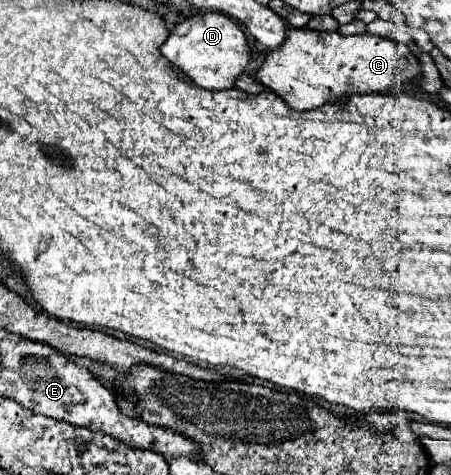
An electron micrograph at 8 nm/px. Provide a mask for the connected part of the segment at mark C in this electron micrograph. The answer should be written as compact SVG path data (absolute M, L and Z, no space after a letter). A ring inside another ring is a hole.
M288 28L282 46L278 46L276 50L268 50L256 70L256 80L260 80L266 88L278 94L294 110L314 110L326 102L344 102L346 96L352 94L382 92L396 86L400 76L408 82L420 76L420 64L416 64L416 58L410 54L408 48L374 34L342 36L338 32L316 32L308 28Z

